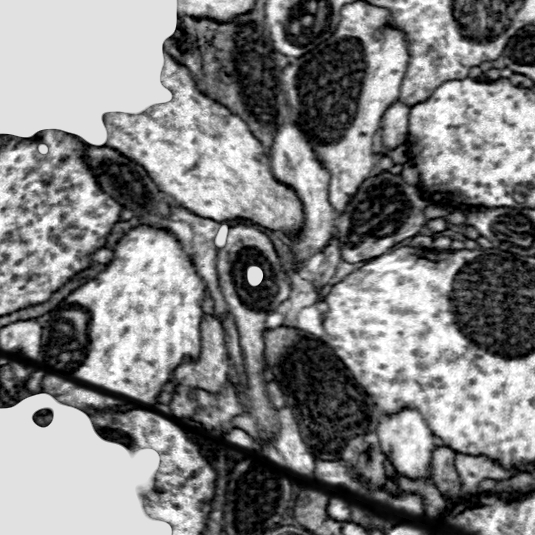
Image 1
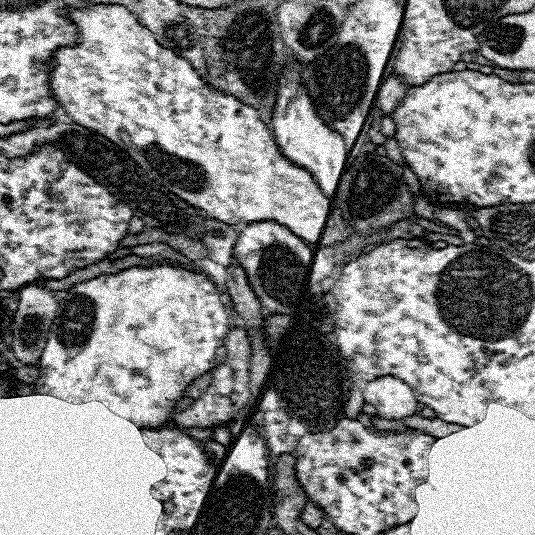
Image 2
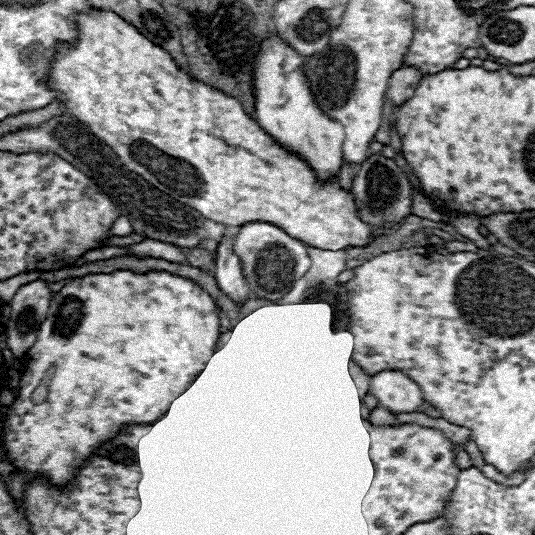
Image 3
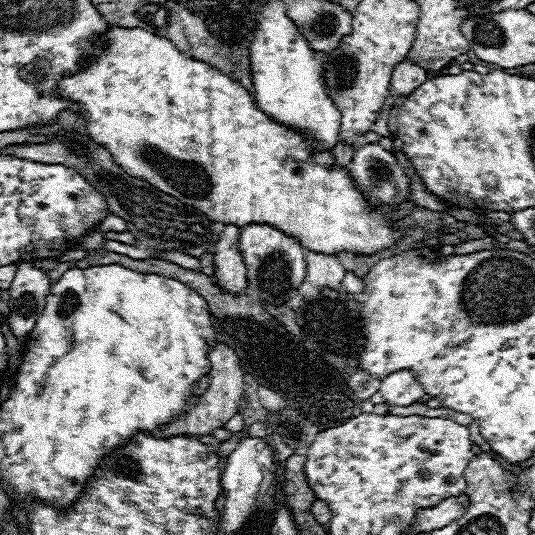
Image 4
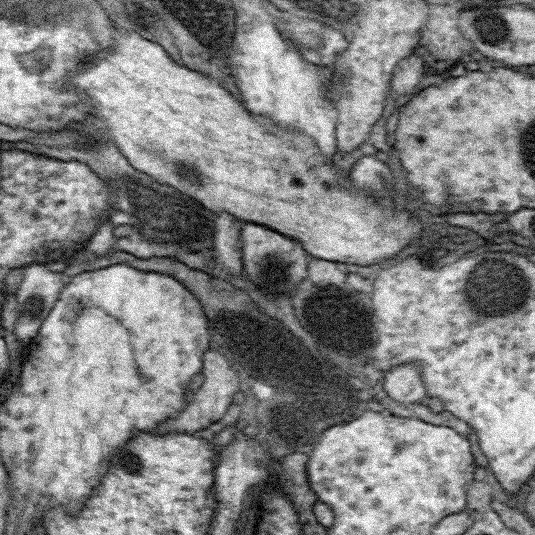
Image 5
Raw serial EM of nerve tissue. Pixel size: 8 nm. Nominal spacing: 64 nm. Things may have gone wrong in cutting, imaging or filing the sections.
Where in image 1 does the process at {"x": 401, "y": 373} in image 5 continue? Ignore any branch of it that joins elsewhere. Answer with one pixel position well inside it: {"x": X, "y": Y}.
{"x": 406, "y": 441}

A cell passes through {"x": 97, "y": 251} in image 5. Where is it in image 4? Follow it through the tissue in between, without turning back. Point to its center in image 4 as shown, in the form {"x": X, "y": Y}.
{"x": 95, "y": 239}

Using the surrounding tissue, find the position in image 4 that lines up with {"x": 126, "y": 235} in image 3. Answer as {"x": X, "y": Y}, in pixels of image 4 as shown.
{"x": 125, "y": 234}

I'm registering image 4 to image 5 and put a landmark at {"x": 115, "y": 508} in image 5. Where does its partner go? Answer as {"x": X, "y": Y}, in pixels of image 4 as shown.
{"x": 110, "y": 515}

